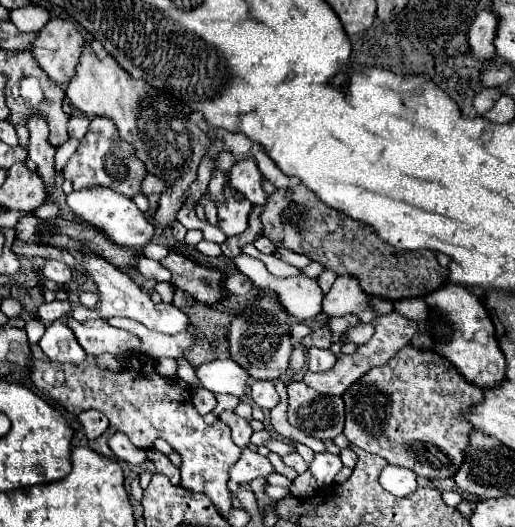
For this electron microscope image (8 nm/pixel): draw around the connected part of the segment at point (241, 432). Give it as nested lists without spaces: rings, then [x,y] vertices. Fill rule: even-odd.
[[[224,410],[224,412],[220,414],[220,420],[230,426],[234,444],[240,446],[240,448],[246,448],[248,442],[250,442],[250,436],[252,436],[252,432],[254,432],[254,430],[250,428],[250,422],[244,420],[244,418],[240,418],[234,410]]]

